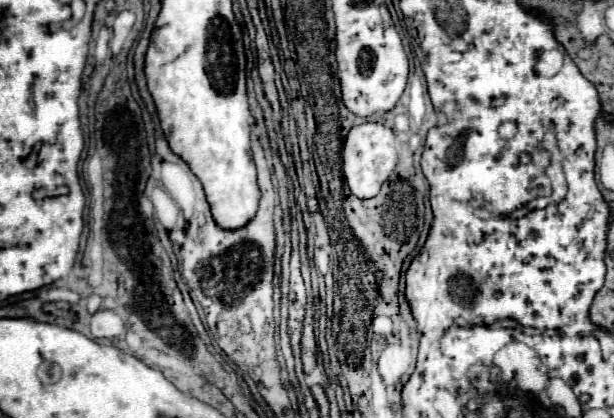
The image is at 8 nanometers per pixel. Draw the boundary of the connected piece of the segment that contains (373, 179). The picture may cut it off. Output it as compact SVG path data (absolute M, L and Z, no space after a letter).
M363 123L353 127L343 143L343 175L353 195L359 199L375 197L381 189L381 185L387 181L391 171L397 165L397 145L395 145L395 133L387 129L381 123Z

